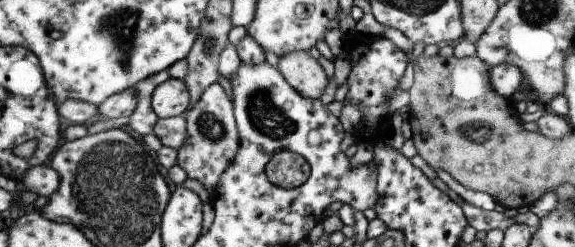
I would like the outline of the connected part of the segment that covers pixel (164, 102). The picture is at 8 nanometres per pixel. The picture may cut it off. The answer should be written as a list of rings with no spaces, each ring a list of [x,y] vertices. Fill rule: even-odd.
[[[170,78],[154,90],[151,105],[158,119],[177,117],[189,109],[190,95],[187,84],[180,79]]]

